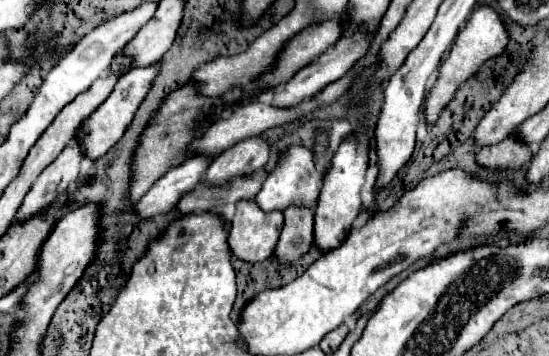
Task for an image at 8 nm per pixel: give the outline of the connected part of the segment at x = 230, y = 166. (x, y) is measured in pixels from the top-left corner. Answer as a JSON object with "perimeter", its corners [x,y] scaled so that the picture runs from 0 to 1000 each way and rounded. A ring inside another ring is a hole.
{"perimeter":[[[477,382],[441,393],[423,416],[408,421],[393,449],[386,449],[375,483],[375,511],[404,522],[423,494],[466,483],[470,472],[481,472],[481,461],[488,455],[488,433],[492,404]]]}

